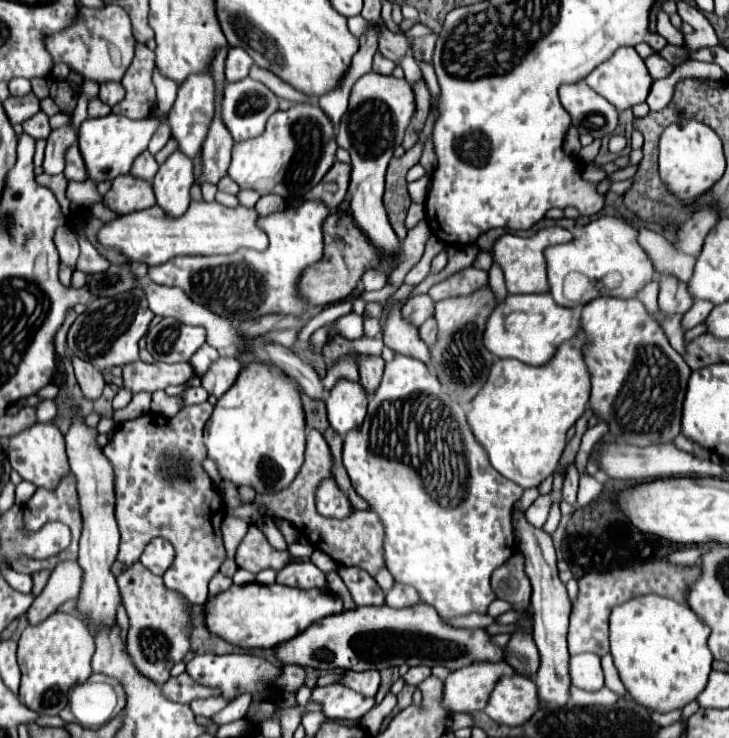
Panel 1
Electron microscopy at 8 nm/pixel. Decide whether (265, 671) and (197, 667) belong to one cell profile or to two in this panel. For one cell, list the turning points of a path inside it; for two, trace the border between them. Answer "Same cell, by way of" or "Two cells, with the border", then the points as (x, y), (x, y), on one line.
Same cell, by way of (227, 678), (212, 668), (200, 660)

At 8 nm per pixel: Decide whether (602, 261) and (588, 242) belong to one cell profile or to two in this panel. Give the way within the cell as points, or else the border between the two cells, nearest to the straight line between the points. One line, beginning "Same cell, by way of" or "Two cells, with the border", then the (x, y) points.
Same cell, by way of (600, 249)

